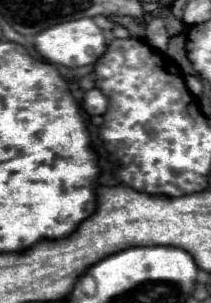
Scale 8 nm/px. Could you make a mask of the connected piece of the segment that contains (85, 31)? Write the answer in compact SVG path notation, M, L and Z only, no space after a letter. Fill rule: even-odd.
M76 19L76 21L66 21L58 23L54 27L48 27L46 31L38 33L34 37L36 49L42 57L46 57L50 63L64 65L64 67L84 67L92 65L100 59L100 55L106 51L106 39L102 29L94 23L94 19Z

